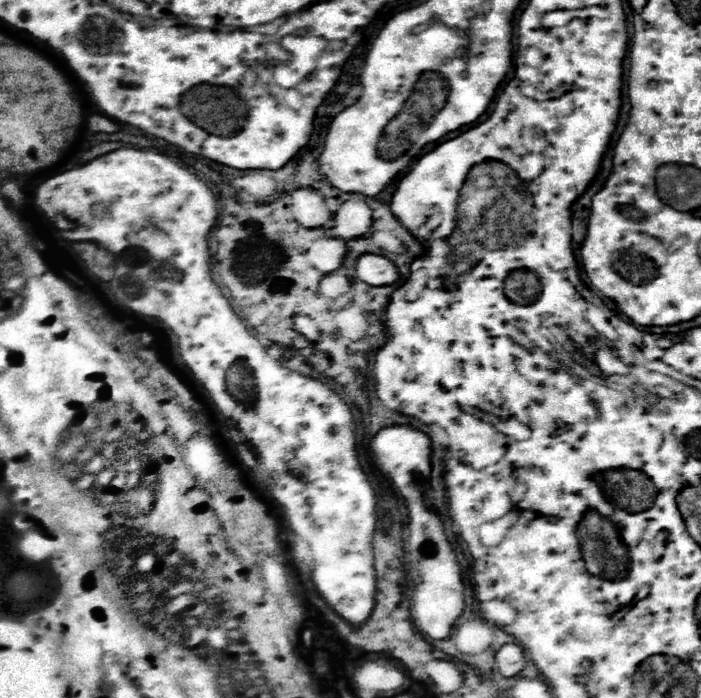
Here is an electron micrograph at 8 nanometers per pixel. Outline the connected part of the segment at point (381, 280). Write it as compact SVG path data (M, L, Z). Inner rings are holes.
M362 254L356 260L356 276L372 286L386 286L398 280L396 266L386 256L378 254Z

